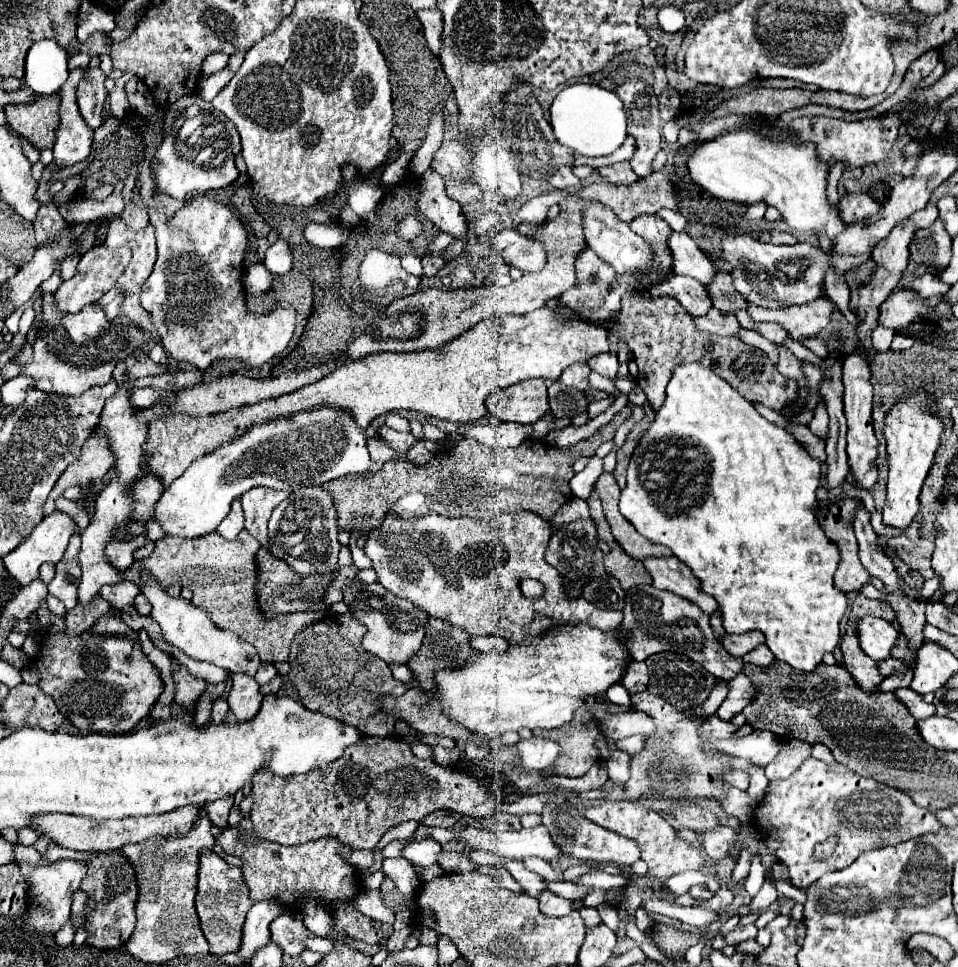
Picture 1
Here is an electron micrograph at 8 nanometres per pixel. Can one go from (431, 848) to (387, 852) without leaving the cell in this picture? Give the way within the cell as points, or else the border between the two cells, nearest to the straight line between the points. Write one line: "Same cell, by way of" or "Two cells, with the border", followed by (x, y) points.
Two cells, with the border (402, 857), (402, 848), (404, 848), (404, 846), (406, 846), (408, 842), (414, 842), (414, 840), (417, 840)

